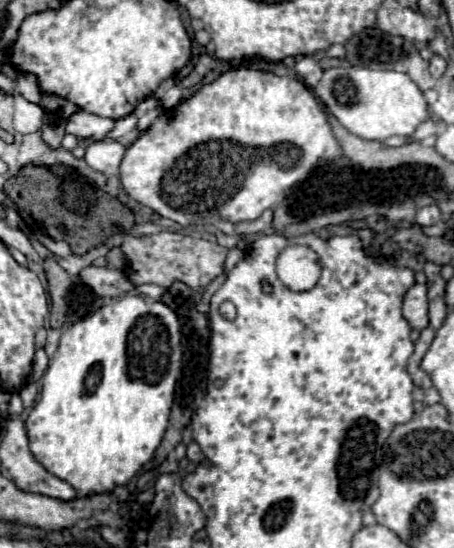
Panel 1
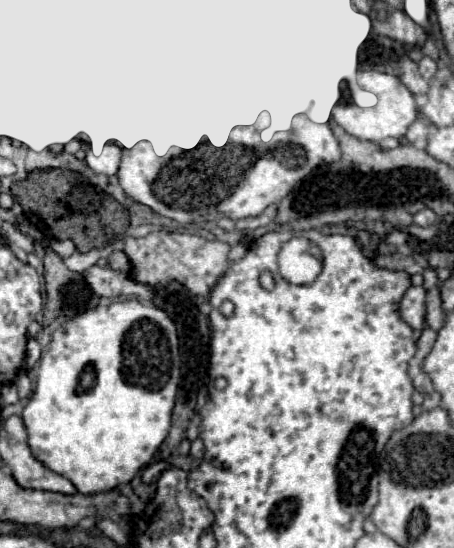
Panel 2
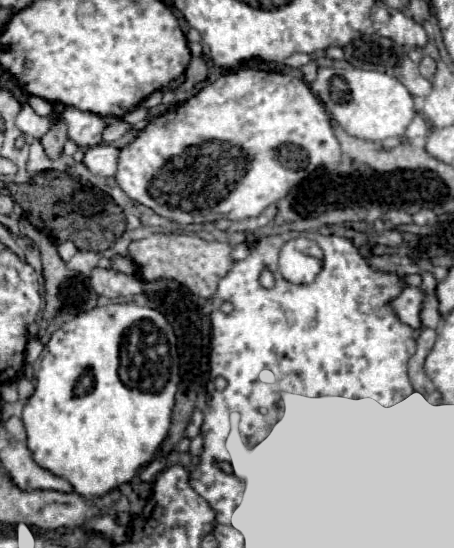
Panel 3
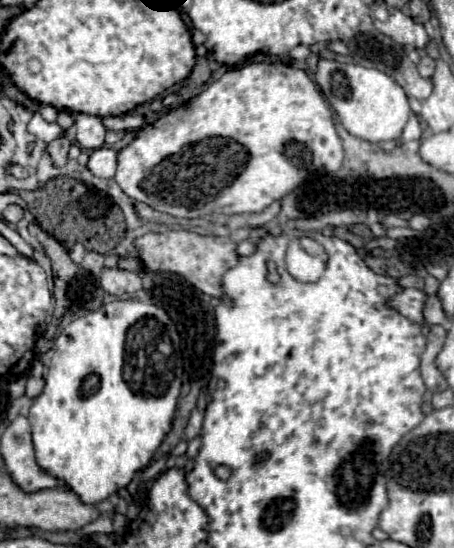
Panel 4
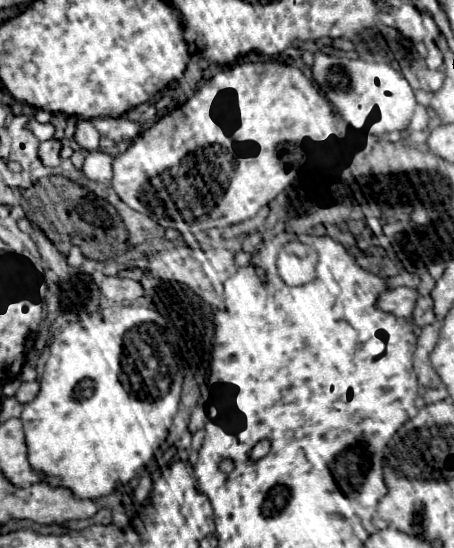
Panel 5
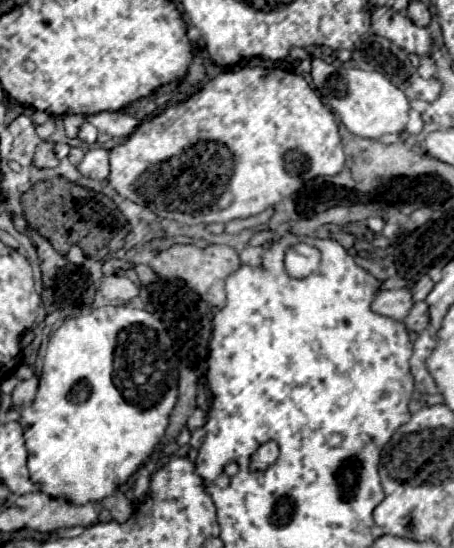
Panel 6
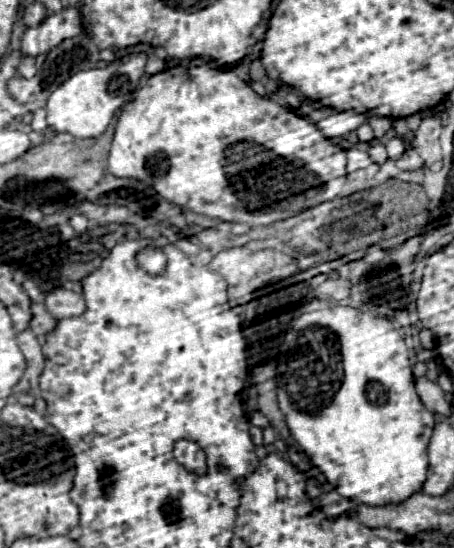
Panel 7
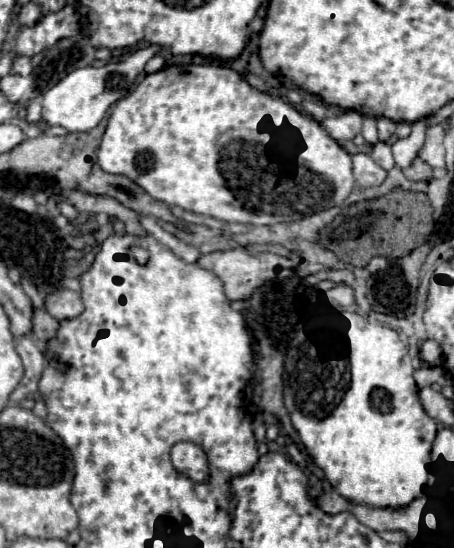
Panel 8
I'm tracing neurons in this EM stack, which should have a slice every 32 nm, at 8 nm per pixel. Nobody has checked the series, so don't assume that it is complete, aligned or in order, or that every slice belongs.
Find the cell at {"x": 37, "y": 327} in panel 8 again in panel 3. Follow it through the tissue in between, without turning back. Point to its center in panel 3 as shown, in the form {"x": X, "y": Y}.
{"x": 431, "y": 317}

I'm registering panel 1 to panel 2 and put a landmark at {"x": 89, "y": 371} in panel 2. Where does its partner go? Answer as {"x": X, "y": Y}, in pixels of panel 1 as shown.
{"x": 93, "y": 374}

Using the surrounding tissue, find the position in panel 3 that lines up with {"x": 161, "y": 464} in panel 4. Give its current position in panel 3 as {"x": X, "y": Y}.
{"x": 164, "y": 458}

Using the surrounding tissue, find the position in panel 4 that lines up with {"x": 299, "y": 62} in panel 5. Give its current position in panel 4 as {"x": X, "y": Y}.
{"x": 303, "y": 63}

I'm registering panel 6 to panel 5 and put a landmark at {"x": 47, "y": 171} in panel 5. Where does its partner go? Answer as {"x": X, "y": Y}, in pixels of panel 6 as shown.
{"x": 45, "y": 170}

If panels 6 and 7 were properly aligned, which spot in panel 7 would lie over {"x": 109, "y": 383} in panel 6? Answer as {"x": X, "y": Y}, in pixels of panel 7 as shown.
{"x": 344, "y": 383}

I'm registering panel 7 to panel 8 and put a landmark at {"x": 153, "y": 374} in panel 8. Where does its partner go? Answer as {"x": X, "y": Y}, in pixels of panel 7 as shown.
{"x": 155, "y": 375}

